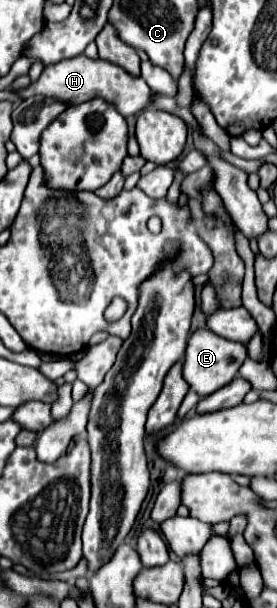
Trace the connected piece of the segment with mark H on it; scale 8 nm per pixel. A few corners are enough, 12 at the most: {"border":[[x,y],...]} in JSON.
{"border":[[80,54],[44,66],[18,96],[104,98],[126,118],[148,108],[144,78]]}

